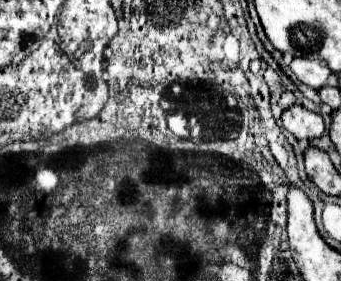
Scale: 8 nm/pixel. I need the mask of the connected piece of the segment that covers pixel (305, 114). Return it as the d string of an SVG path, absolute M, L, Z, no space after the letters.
M301 105L289 107L281 119L283 119L283 127L291 135L295 135L295 139L299 141L313 141L313 139L323 137L323 131L325 131L323 117Z

